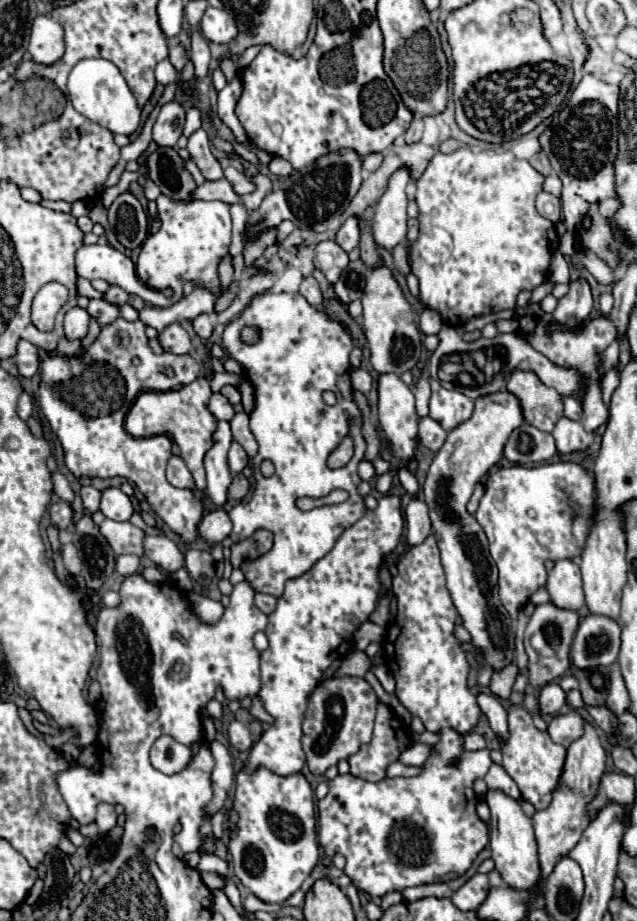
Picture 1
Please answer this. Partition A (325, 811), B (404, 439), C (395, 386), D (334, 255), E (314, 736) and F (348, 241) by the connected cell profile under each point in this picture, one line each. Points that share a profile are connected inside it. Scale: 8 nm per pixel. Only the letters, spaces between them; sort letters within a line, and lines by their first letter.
A
B C
D
E
F

